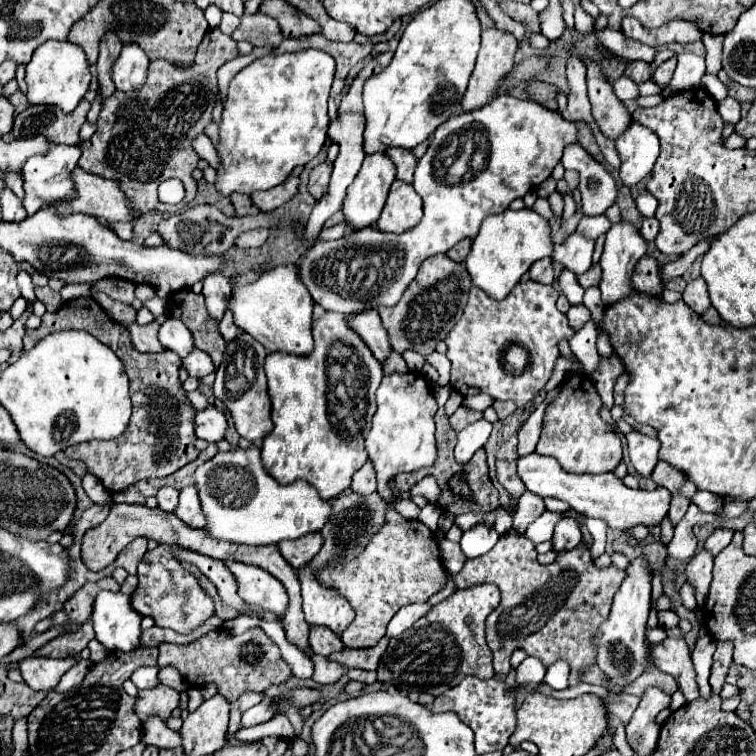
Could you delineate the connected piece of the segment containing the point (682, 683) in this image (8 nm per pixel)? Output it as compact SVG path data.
M667 637L665 641L651 645L649 655L657 669L661 669L663 673L669 673L677 679L677 683L689 703L699 697L699 689L695 683L695 669L691 663L691 653L683 639Z

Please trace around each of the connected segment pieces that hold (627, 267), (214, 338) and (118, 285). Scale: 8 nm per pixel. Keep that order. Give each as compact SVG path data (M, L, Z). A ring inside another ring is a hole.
M621 221L621 223L617 223L609 229L607 239L605 239L605 247L603 247L603 255L599 259L599 265L603 269L599 289L601 289L601 295L603 295L605 307L611 307L613 303L625 299L627 295L631 295L631 291L635 291L633 285L631 285L631 275L635 271L637 261L645 255L645 251L647 251L647 241L639 235L639 231L631 223Z
M185 289L181 293L179 309L181 309L179 319L191 331L195 347L209 353L215 367L219 367L225 353L225 343L217 331L217 319L211 319L211 315L207 313L203 295L197 295L191 289Z
M111 277L101 279L97 285L91 285L91 295L95 291L103 291L111 299L121 301L121 303L127 303L127 305L135 299L135 283L125 281L125 279L111 279Z

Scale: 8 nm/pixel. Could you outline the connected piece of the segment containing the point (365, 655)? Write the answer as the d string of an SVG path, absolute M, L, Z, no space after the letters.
M385 635L375 647L369 647L369 649L345 649L345 651L333 653L329 659L331 659L331 661L337 661L337 663L349 667L349 669L375 671L377 665L379 665L381 655L383 655L385 649L387 649L387 643L389 643L389 637Z

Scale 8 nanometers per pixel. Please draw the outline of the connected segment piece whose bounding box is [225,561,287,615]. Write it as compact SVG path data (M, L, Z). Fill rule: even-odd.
M225 561L227 569L239 581L239 597L247 603L259 605L275 615L283 615L287 609L287 591L283 583L279 583L271 573L263 571L261 567L239 563L239 561Z

